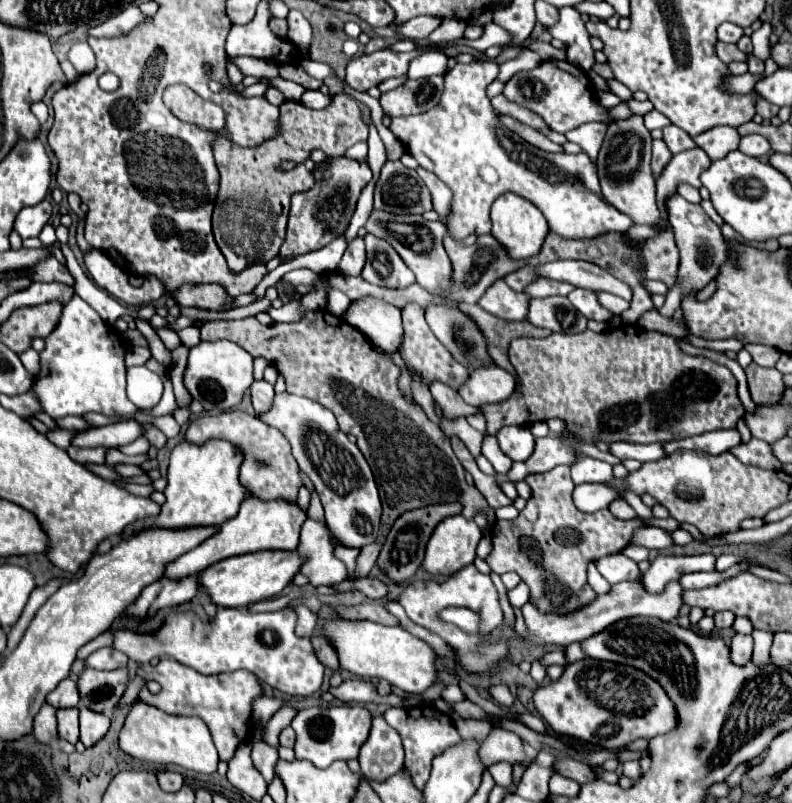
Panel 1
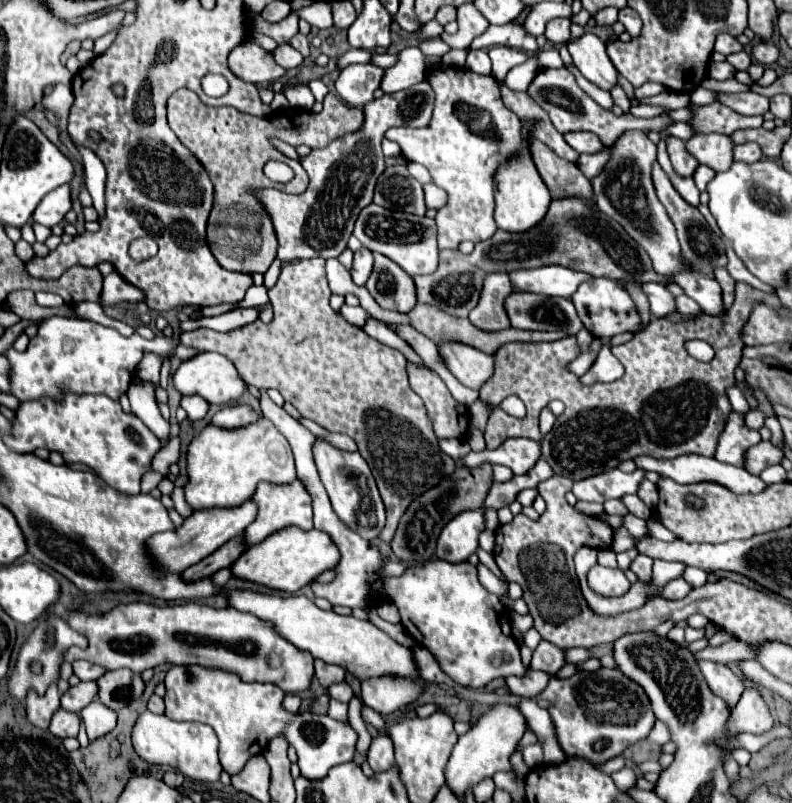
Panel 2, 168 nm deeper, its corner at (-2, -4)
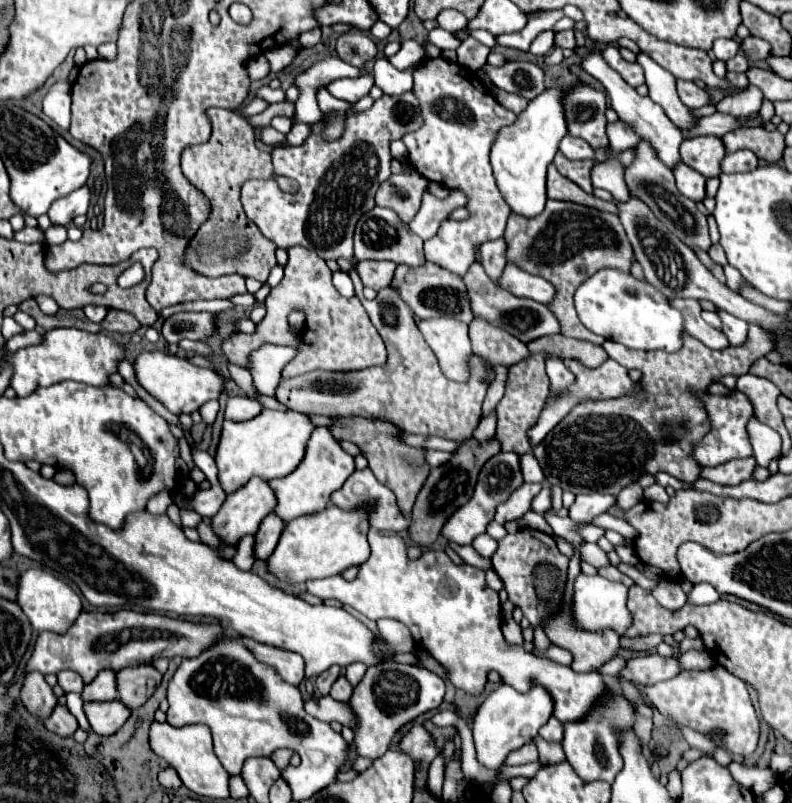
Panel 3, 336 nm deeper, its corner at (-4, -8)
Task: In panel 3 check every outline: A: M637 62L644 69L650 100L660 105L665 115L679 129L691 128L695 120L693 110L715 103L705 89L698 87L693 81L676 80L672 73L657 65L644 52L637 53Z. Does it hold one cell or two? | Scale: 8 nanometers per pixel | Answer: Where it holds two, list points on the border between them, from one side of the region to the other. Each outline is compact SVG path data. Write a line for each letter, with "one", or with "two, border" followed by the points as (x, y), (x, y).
A: two, border (677, 80), (675, 82), (676, 92), (679, 98), (692, 110)

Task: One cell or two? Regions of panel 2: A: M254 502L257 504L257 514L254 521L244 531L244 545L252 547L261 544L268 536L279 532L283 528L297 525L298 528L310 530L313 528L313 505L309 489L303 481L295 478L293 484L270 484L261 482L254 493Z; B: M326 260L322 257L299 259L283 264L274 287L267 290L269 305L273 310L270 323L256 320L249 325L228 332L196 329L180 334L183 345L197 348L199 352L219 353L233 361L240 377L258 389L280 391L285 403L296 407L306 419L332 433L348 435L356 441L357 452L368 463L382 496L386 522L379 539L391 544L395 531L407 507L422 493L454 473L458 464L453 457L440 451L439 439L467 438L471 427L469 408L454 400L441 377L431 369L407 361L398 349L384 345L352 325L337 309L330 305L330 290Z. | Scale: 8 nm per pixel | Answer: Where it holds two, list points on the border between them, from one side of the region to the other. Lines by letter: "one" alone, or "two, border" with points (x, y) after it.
A: one
B: two, border (407, 361), (405, 369), (408, 384), (421, 398), (431, 429), (439, 438)

